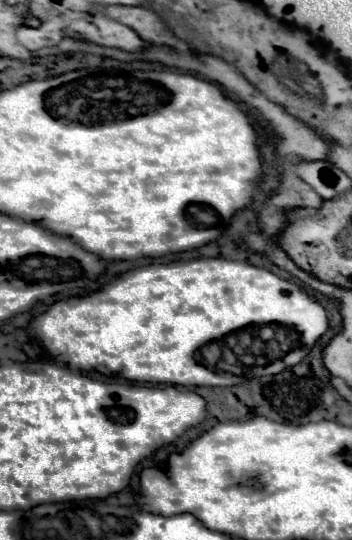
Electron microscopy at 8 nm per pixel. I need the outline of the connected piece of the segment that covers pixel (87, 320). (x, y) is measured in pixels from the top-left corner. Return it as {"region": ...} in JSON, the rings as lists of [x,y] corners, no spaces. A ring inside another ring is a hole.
{"region":[[[206,257],[130,270],[90,296],[56,302],[30,324],[54,358],[78,370],[178,386],[234,386],[248,378],[280,374],[300,364],[328,326],[324,306],[294,282],[247,261]]]}

